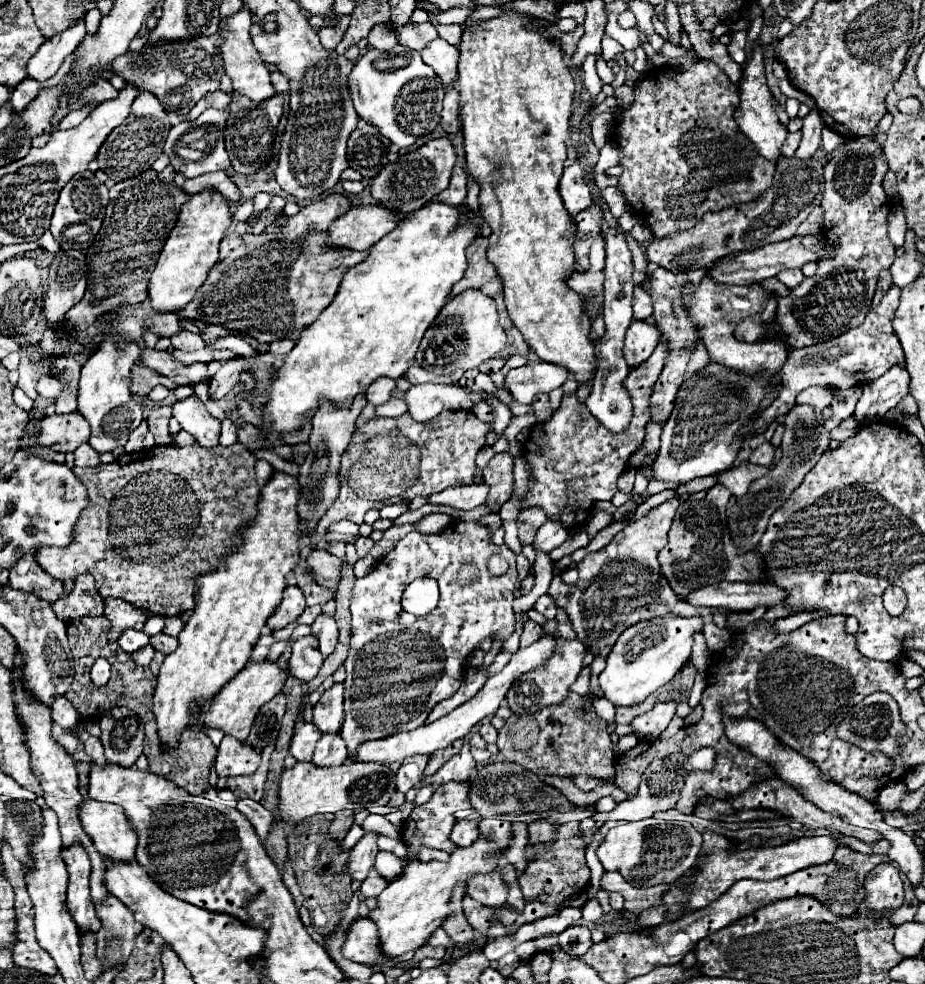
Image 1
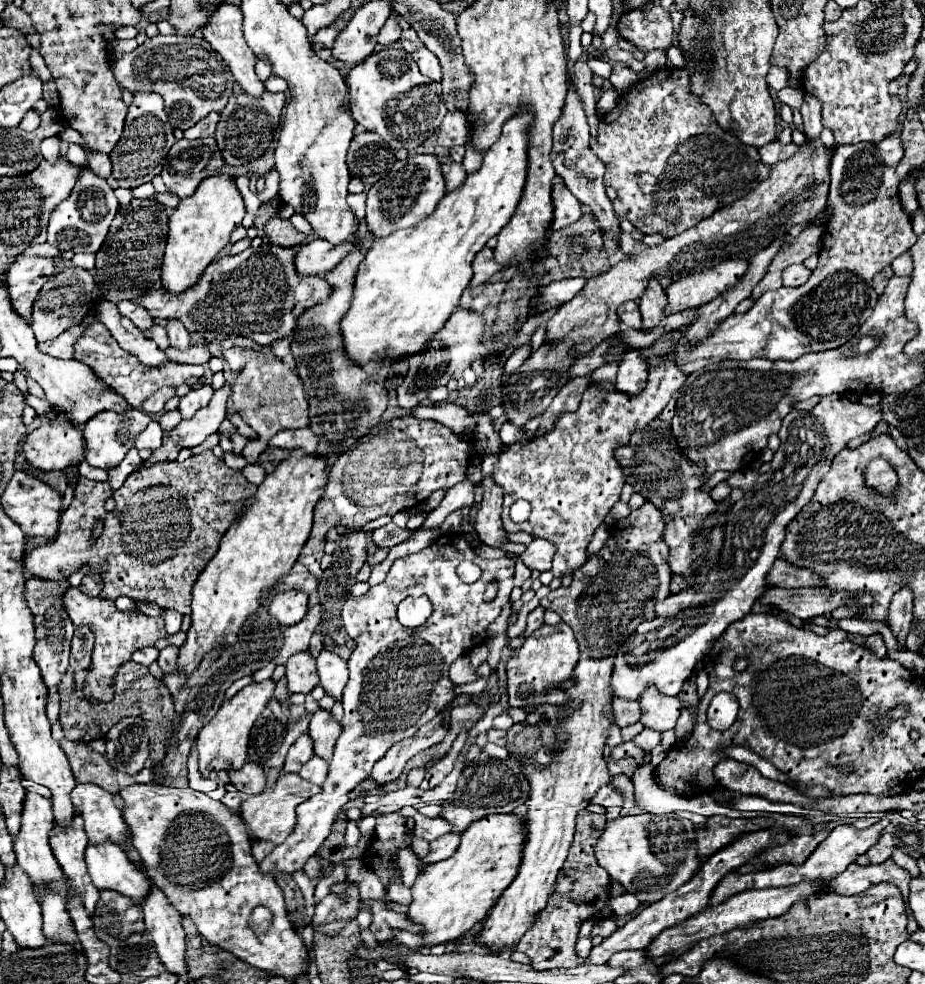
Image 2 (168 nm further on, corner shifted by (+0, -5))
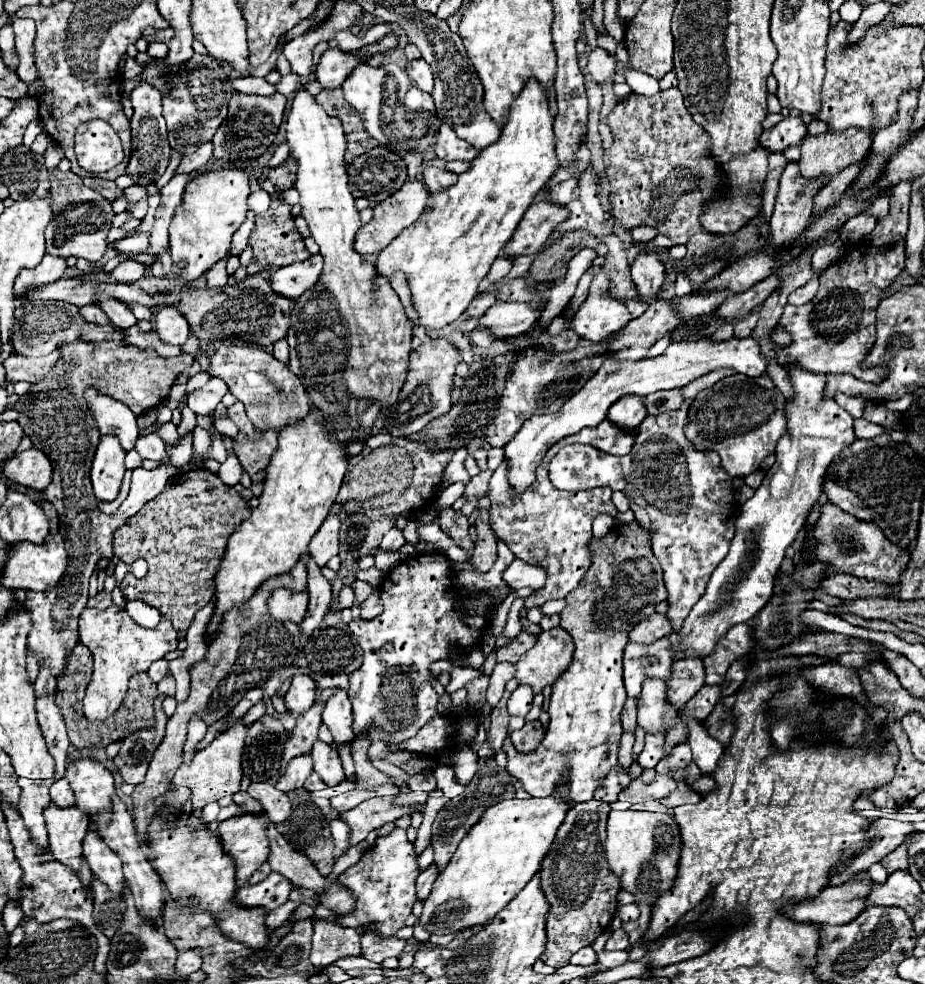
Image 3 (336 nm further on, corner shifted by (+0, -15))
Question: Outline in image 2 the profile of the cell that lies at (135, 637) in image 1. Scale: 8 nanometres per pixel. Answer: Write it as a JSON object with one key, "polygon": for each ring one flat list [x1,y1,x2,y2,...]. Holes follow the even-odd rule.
{"polygon":[[143,647,143,649,137,649,133,655,131,655,131,659,135,661,135,663,141,663,141,665,151,665,155,659,157,659,157,649,155,647]]}

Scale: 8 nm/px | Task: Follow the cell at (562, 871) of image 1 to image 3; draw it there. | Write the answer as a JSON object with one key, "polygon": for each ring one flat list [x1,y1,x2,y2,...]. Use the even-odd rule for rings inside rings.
{"polygon":[[599,799,575,803,567,811,555,841,541,863,541,891,549,901,549,915,545,921,547,947,541,961,551,967,567,965,569,957,581,947,591,945,617,913,617,893,621,883,607,865,603,845,609,811,609,803]]}

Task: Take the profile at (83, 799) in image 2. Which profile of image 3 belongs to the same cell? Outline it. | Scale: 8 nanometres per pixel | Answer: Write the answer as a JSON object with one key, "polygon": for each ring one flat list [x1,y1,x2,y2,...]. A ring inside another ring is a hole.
{"polygon":[[97,759,69,761,65,777,77,797,77,807,89,815,107,811,111,807,111,795,115,793,111,771]]}

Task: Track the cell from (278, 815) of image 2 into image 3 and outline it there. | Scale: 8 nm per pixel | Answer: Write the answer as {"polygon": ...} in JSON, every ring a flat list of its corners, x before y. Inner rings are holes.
{"polygon":[[241,815,219,823,217,837,235,861,235,883,243,887,267,859,267,815]]}

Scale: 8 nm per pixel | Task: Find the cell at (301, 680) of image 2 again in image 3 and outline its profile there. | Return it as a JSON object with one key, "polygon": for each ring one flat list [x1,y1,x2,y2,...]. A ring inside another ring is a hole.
{"polygon":[[295,675,289,691,285,693,285,705,291,713,305,713,315,701,315,681,311,675]]}

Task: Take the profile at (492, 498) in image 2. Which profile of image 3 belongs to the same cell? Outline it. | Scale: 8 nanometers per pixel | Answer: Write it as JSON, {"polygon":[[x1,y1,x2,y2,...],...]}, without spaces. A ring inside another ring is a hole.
{"polygon":[[479,509,479,517,477,517,477,543,475,543,475,553,471,557,471,565,475,567,475,571,479,573,487,573,493,563,495,563,495,533,489,529,489,513]]}

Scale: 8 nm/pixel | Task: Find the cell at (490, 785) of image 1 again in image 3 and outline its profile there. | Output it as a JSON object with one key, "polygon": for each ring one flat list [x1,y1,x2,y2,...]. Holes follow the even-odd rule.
{"polygon":[[479,759,479,771,473,777,473,781,469,785,465,785,465,791,457,797,453,797,439,813,437,819,433,823,433,837,431,837,431,847,435,851,435,865,439,871,443,871,447,867,447,863,451,861,459,841,465,837,465,833,479,821,479,817,483,815,483,811,491,805,497,803,499,799,507,799,507,795,515,795,515,787,511,783,511,775,497,767,495,759]]}

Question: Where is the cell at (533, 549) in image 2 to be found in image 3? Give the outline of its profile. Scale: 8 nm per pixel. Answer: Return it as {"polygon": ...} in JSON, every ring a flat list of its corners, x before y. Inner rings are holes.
{"polygon":[[515,559,503,573,503,581,515,591,521,587,529,587,529,589,539,589,543,587,543,579,547,579,547,575,543,575,541,567,529,567,527,563,523,563,521,559]]}

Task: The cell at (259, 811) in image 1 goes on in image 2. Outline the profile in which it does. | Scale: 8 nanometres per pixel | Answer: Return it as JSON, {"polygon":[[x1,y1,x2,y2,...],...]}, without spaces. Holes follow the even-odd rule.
{"polygon":[[253,839,251,841,251,849,253,849,253,857,255,861,263,861,263,857,267,857,267,853,273,851,273,843,271,841,263,841,263,839]]}

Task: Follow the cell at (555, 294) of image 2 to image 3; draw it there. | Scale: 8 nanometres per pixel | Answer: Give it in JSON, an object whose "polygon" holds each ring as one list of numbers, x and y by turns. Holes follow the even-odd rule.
{"polygon":[[497,301,479,319,479,327,489,329,495,339,499,339,499,337,517,337,523,331,527,331,539,319,539,315,541,313,531,309,529,303]]}

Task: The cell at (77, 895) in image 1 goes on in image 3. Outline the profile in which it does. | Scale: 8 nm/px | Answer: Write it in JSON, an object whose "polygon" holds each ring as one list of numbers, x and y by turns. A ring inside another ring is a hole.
{"polygon":[[53,801,43,809,43,815,53,857,71,867,79,875,83,885,89,887,93,873,82,854,81,842,89,831,89,815,77,807,55,807]]}

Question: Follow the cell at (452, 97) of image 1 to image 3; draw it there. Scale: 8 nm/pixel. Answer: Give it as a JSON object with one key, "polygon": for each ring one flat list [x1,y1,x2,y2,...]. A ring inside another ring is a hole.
{"polygon":[[447,123,441,125,441,131,437,135,435,153,443,161,473,161,479,155,479,151,471,143,459,139,455,131,447,127]]}

